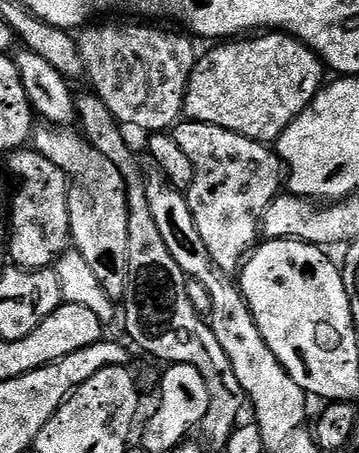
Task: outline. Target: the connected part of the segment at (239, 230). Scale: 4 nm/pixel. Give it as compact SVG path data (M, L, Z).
M182 120L172 135L194 166L194 178L186 190L194 224L218 268L233 275L255 247L264 213L281 193L283 161L265 143L213 124Z

